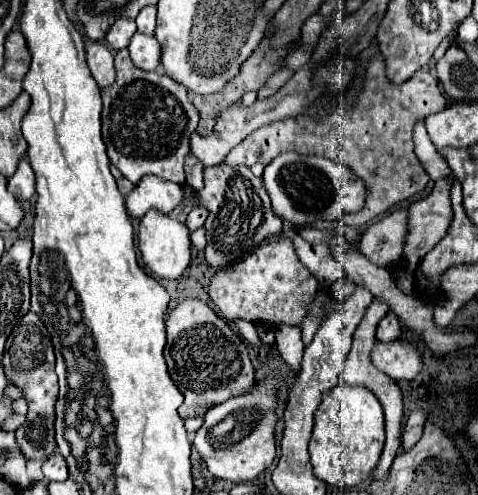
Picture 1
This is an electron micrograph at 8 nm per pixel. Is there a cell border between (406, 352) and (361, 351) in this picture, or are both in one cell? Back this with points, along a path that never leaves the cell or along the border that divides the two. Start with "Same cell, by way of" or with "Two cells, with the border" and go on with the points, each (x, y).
Two cells, with the border (376, 342), (371, 353), (372, 362), (379, 371), (382, 371), (392, 380), (398, 382)

